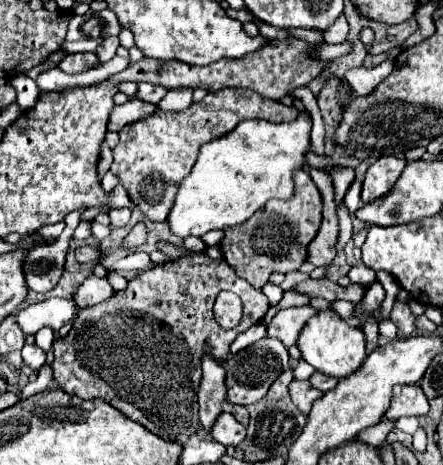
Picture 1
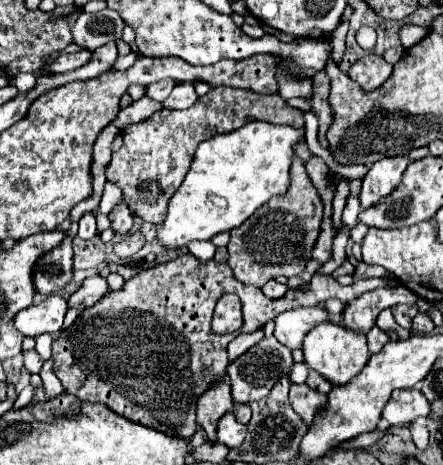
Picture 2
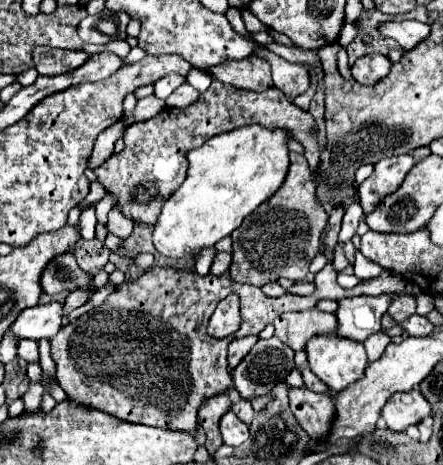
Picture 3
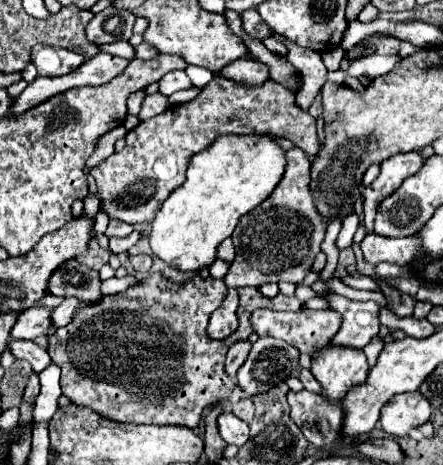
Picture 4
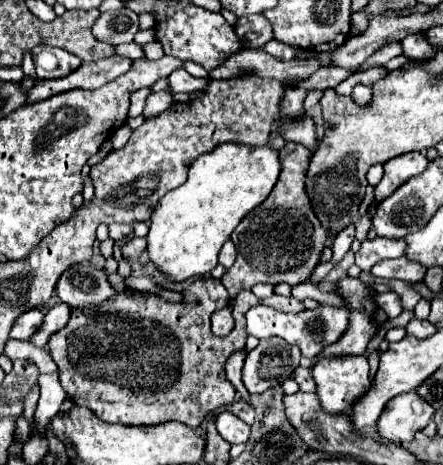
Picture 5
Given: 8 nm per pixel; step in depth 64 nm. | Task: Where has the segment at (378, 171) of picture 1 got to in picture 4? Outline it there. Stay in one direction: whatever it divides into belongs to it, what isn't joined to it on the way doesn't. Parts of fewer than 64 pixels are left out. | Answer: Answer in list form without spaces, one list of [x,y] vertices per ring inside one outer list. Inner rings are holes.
[[[408,152],[408,154],[396,154],[380,164],[380,176],[372,186],[364,188],[364,226],[370,234],[374,232],[374,220],[378,204],[388,198],[400,184],[416,174],[424,164],[424,158],[420,152]]]

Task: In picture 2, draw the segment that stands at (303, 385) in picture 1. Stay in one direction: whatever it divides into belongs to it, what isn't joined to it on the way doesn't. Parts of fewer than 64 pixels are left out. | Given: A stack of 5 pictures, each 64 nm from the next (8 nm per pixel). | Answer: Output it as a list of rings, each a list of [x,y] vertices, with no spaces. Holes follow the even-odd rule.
[[[292,384],[290,386],[290,404],[294,408],[294,412],[304,420],[304,424],[310,428],[316,414],[328,404],[328,396],[320,394],[312,388],[308,388],[306,384]]]

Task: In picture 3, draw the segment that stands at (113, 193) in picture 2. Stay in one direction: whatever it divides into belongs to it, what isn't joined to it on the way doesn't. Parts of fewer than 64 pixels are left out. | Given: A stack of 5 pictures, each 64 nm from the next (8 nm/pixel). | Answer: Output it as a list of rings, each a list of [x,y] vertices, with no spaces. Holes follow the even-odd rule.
[[[108,194],[108,196],[104,196],[98,204],[96,204],[96,218],[98,218],[98,224],[106,224],[106,220],[108,220],[108,212],[112,210],[112,206],[114,206],[114,200],[112,200],[112,196]]]

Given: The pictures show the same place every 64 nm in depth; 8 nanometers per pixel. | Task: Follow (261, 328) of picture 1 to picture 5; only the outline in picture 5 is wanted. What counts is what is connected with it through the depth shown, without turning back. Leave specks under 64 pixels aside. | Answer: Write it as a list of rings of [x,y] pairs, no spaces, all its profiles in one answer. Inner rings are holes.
[[[236,352],[236,354],[232,354],[232,356],[228,358],[228,362],[226,362],[226,376],[228,376],[228,380],[234,384],[234,388],[236,388],[242,396],[248,396],[248,392],[246,392],[242,380],[240,380],[240,370],[242,370],[244,356],[246,356],[244,352]]]

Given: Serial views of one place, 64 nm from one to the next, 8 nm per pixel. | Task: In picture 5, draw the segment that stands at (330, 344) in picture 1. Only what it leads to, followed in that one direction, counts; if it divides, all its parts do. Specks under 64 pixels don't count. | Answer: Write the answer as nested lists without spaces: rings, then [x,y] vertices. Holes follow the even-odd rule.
[[[342,356],[342,358],[332,358],[332,360],[320,360],[312,368],[312,376],[316,382],[316,394],[318,394],[320,406],[328,414],[350,414],[354,404],[370,388],[366,356]]]

